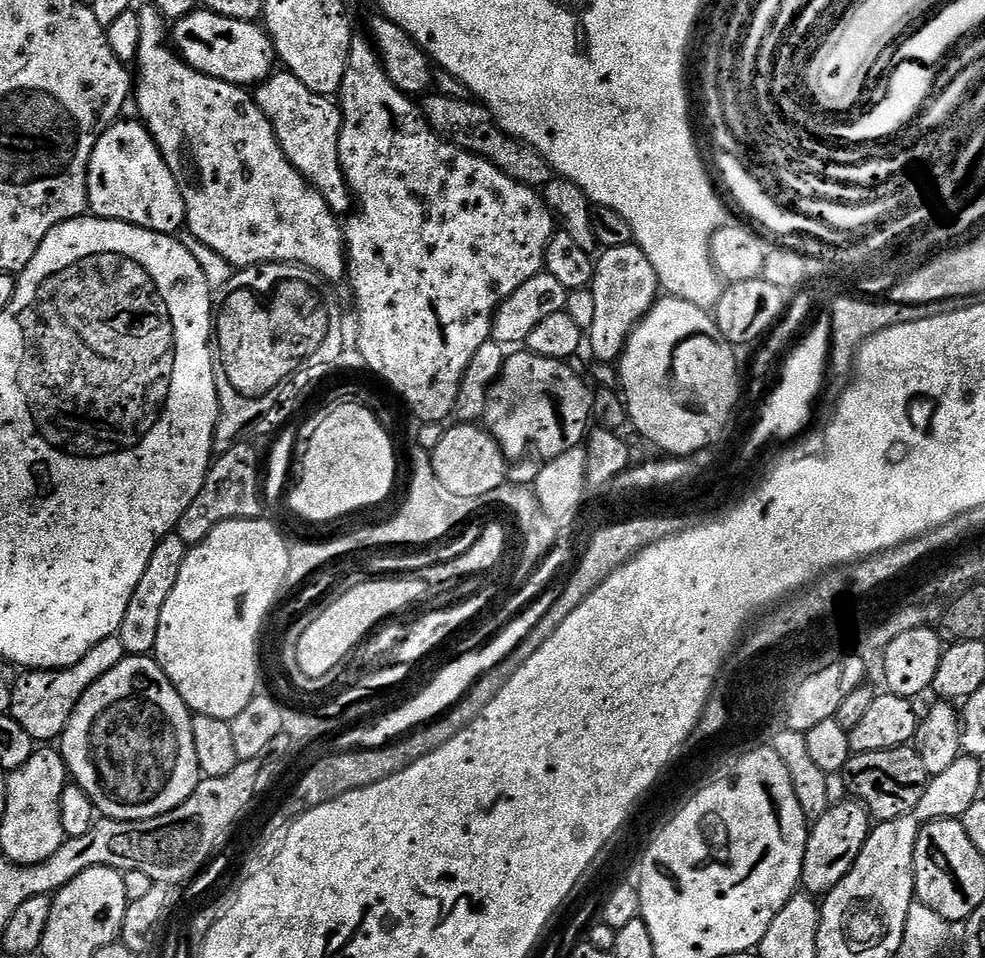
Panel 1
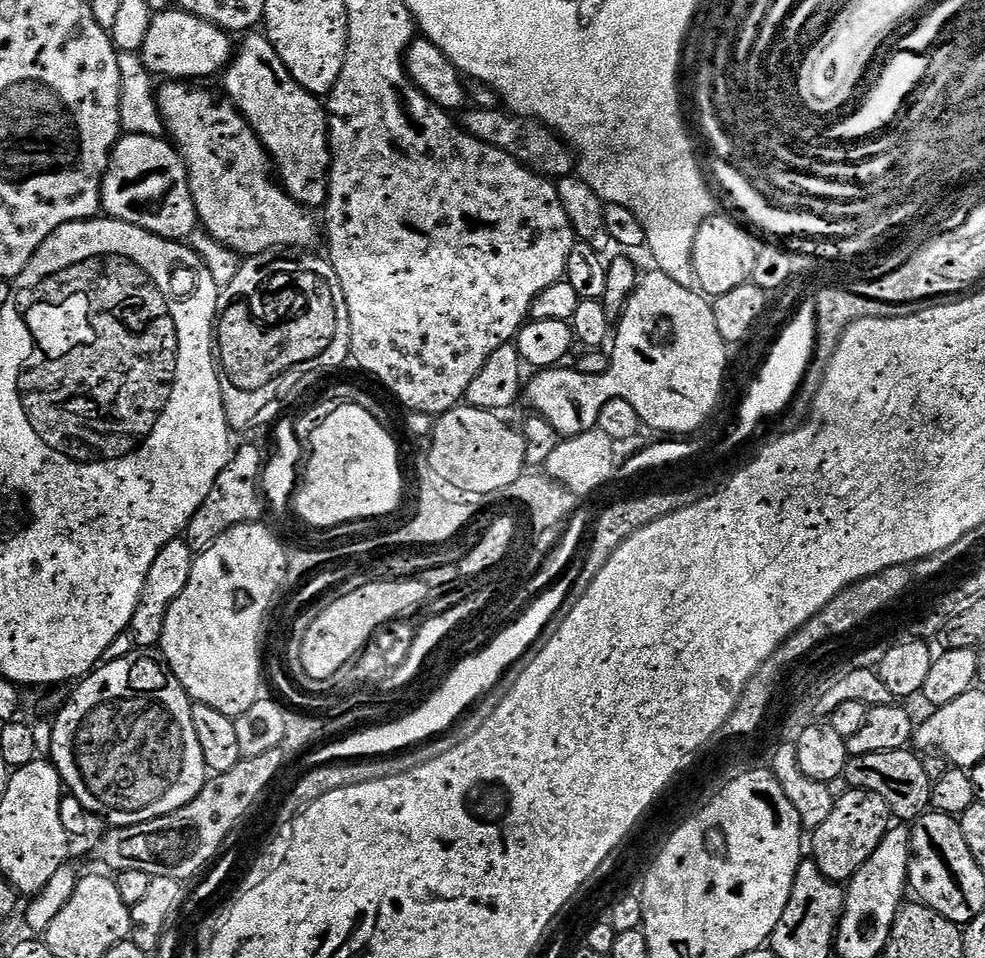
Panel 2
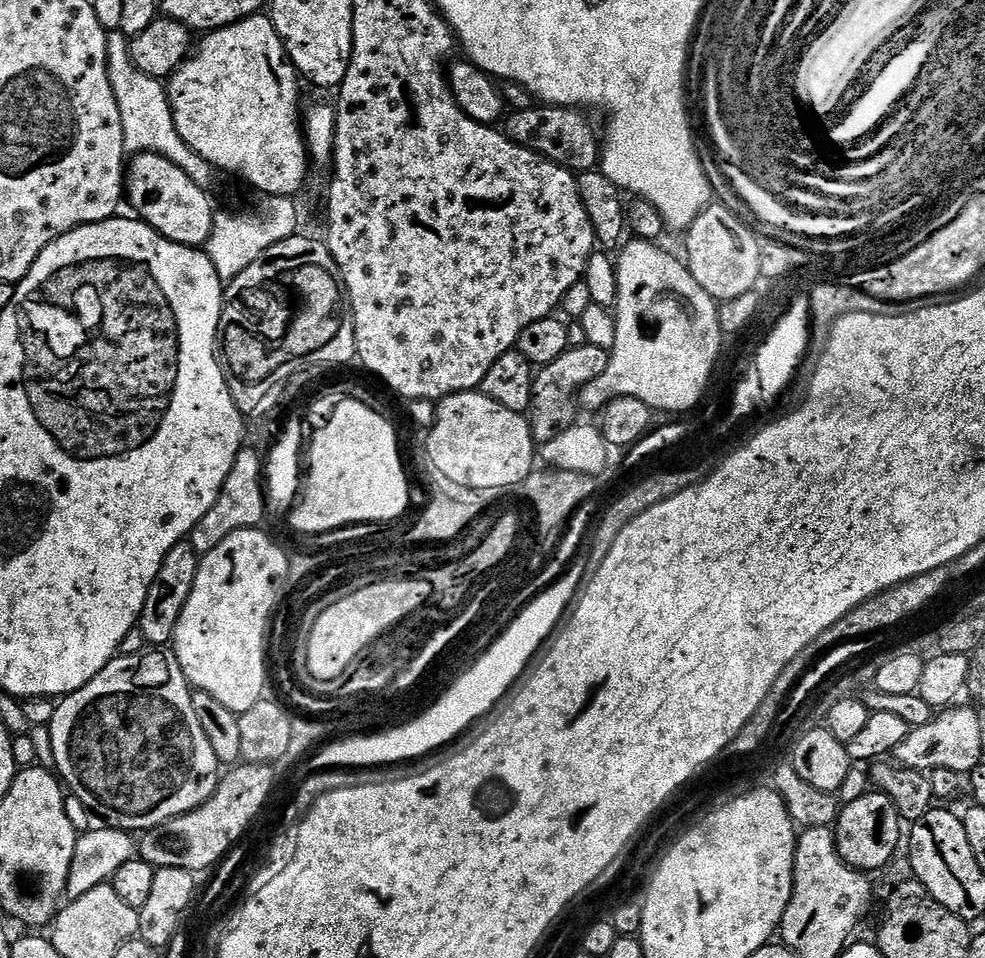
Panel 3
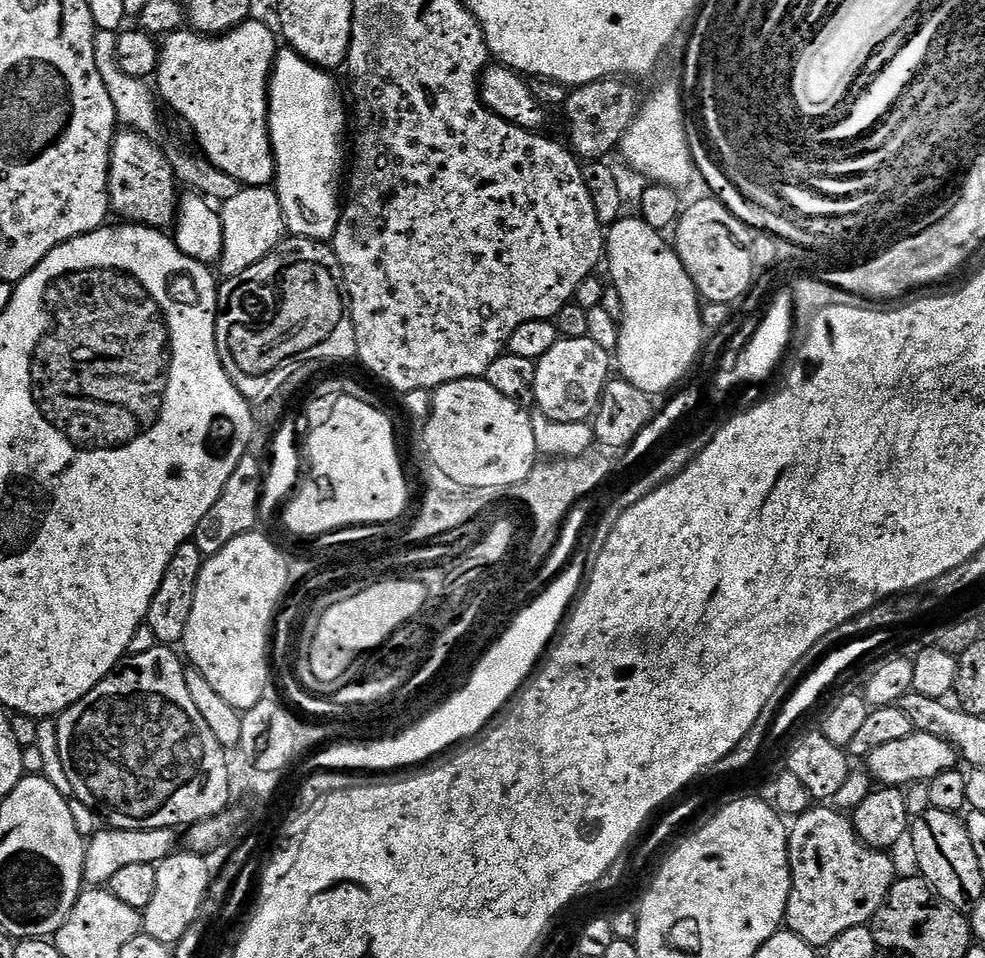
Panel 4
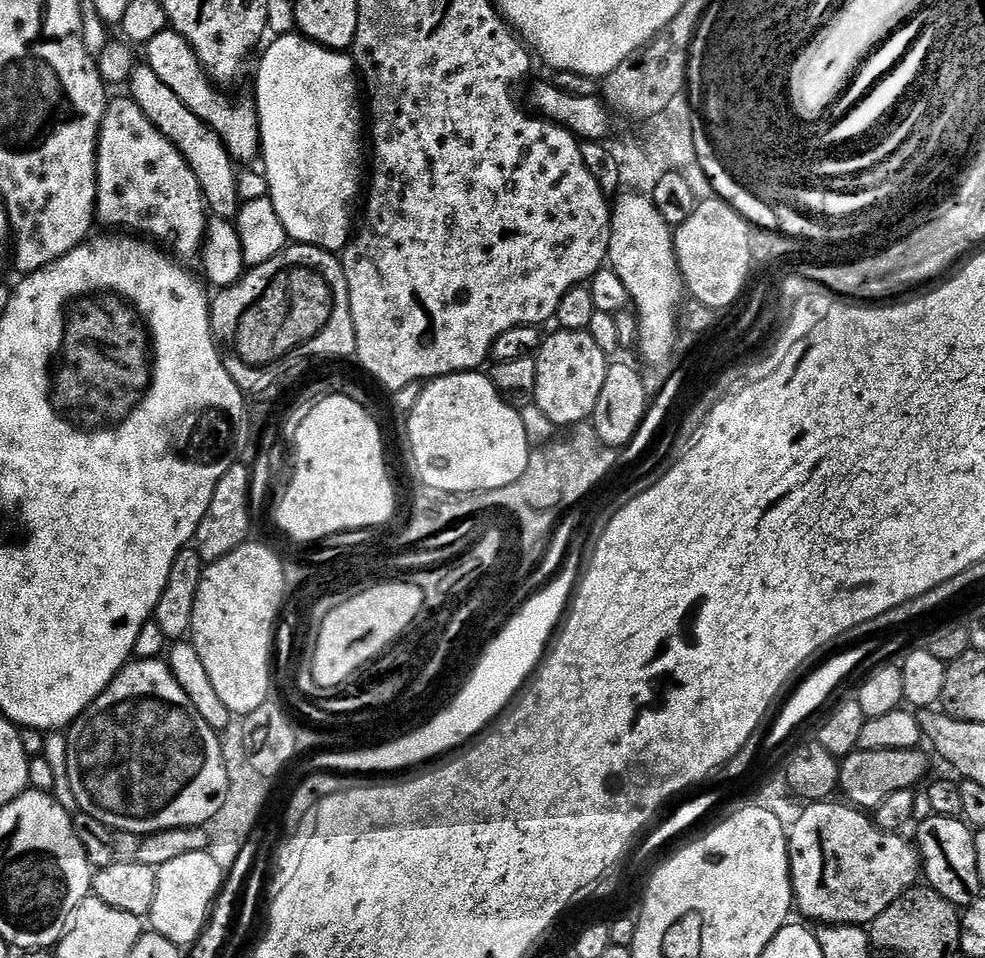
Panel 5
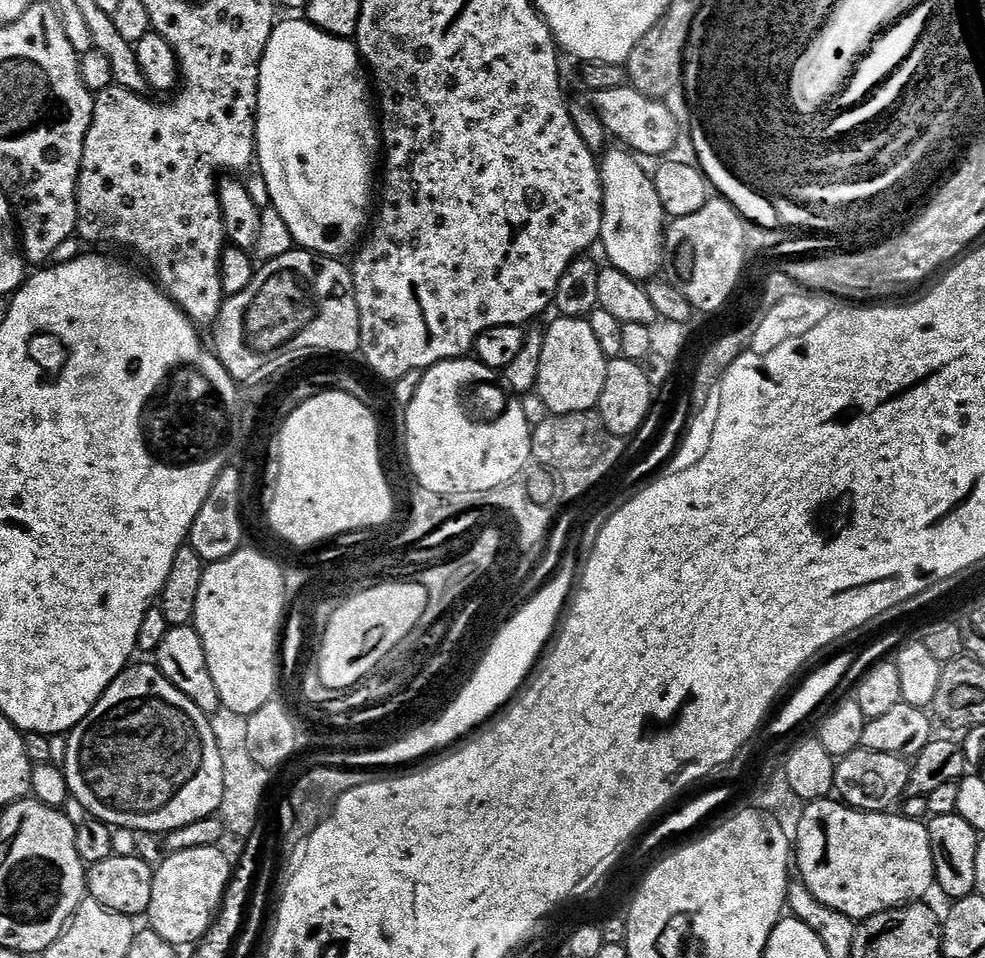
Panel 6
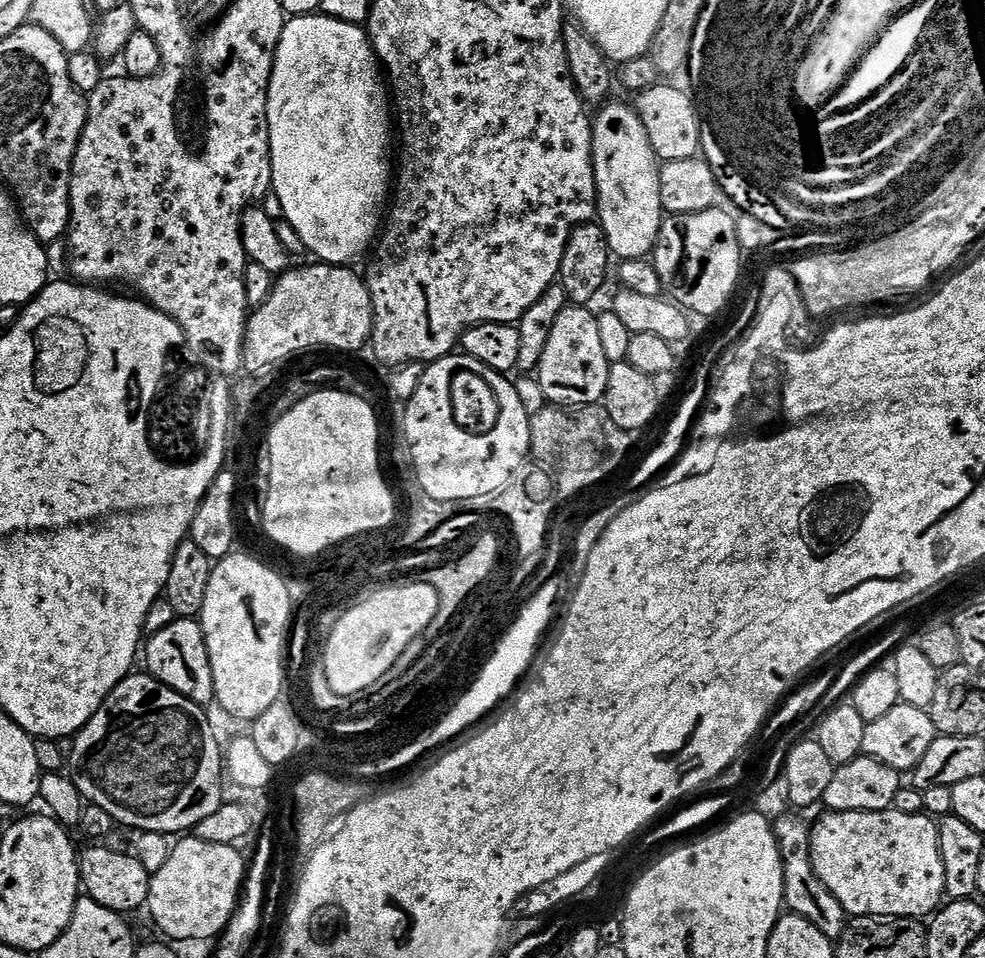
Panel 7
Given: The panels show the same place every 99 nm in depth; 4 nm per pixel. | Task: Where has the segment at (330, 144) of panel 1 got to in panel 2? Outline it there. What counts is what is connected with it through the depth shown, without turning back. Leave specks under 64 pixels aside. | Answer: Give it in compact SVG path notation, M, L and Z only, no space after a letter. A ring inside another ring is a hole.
M248 34L243 37L244 49L235 53L234 59L228 65L226 71L223 73L222 81L224 80L224 88L227 99L231 101L235 107L240 109L240 112L248 119L248 124L256 131L256 136L264 143L264 148L267 149L269 157L274 161L275 167L278 169L278 179L283 188L291 194L293 200L297 203L303 204L309 210L316 210L316 207L327 205L328 202L328 179L330 169L332 167L332 149L330 147L330 116L326 111L325 105L321 103L317 97L313 96L311 92L307 92L300 83L292 77L290 70L282 62L282 58L276 52L275 46L268 40L267 35L260 34L260 36L252 36L256 34Z

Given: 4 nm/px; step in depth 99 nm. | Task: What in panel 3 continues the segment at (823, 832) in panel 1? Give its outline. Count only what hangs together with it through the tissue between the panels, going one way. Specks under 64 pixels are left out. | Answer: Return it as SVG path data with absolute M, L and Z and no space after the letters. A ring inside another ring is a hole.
M869 790L839 809L833 829L836 852L857 871L878 870L891 860L899 844L901 847L904 838L902 827L904 824L893 800L879 790Z

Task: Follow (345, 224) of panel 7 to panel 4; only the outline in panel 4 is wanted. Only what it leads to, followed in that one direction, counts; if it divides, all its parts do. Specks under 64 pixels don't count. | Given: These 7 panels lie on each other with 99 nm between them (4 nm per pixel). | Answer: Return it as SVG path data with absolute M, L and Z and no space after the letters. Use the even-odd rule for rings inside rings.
M284 46L279 49L276 53L276 63L272 66L272 78L268 86L268 129L270 130L270 134L272 135L272 153L276 155L276 178L274 181L274 189L276 191L276 194L281 202L281 208L282 208L282 214L285 216L285 226L287 228L287 231L291 233L293 236L301 236L302 238L310 238L311 240L318 240L321 242L328 242L331 241L332 236L336 232L336 227L338 226L338 222L340 221L340 214L342 211L342 176L340 180L340 171L345 171L346 168L346 140L344 144L344 104L346 108L346 100L344 97L344 100L342 97L340 97L340 92L338 89L336 89L336 80L331 71L325 70L323 68L319 68L318 66L314 66L311 64L309 60L302 59L299 54L292 51L291 48Z

